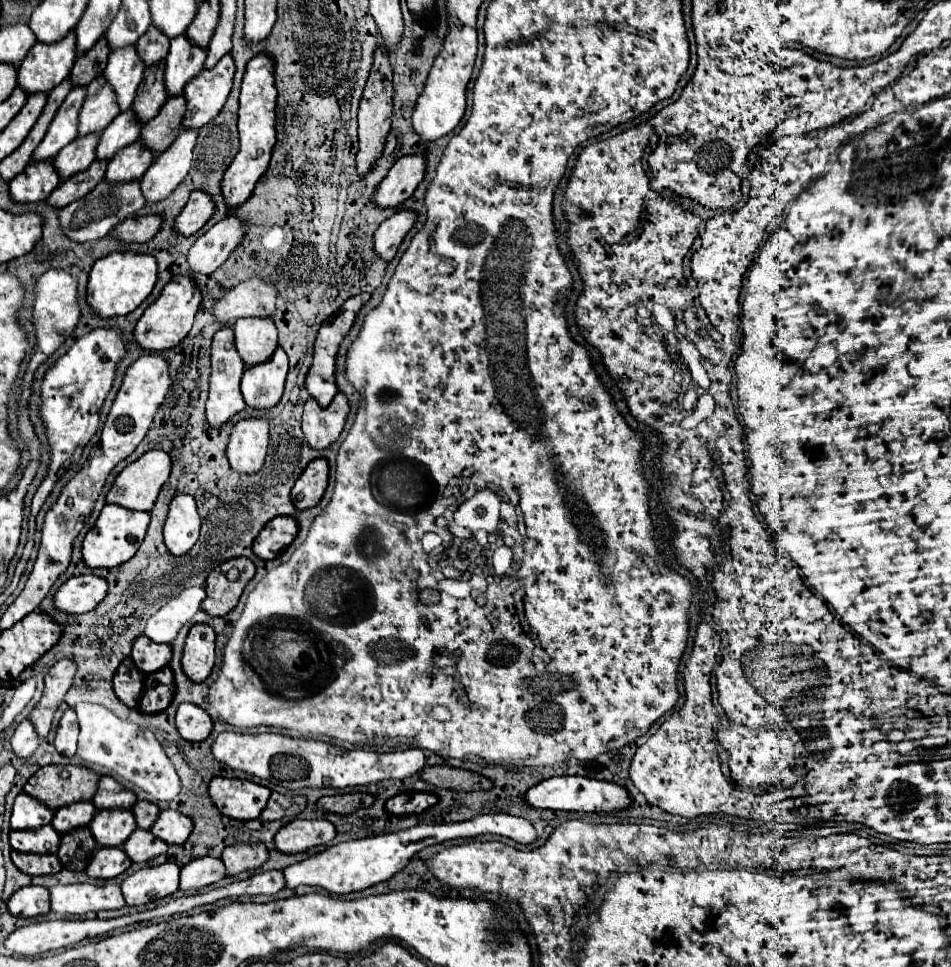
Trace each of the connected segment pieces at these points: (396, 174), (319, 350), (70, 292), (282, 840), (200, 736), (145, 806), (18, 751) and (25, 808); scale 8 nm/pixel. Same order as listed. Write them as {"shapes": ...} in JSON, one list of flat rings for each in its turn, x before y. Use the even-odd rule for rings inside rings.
{"shapes":[[[422,153,406,155,394,163,384,181,378,185,374,199,380,207,394,207,406,201,422,183,426,173,426,157]],[[360,293,358,297,350,297,350,299,342,305,342,309,340,309,334,317,326,319,326,321,322,323,322,327,320,327,320,333,318,333,316,345,314,345,314,361,312,361,312,367,310,367,308,375,306,375,306,389,308,389,308,393,310,393,322,407,330,405,330,401,332,401,334,395,338,393,338,385,336,385,336,355,338,355,338,347,340,347,340,343,344,341,344,337,348,335,348,331,352,329,360,307,362,307,368,299,370,299,370,293]],[[62,269,46,271,36,283,36,301,34,301,34,325,36,325,36,353,28,363,28,371,24,377,24,387,30,387,34,371,74,333,78,319,80,319,80,305,78,305,78,281]],[[294,819,276,833,276,847,282,853,300,853,332,841,336,835,328,819]],[[182,703,176,713,178,733,188,741,204,741,212,733,212,717,194,703]],[[138,801,132,807,132,811,136,815,136,823,138,823,140,829,150,829,154,825,158,813,160,813,160,809,154,803,150,803,150,801]],[[24,719,24,721,16,727,16,731,14,731,12,739,10,739,12,751,14,751,14,755,20,757,20,759,28,759,28,757,36,751,38,741,40,741,40,739,38,739,38,735,34,735,34,727,32,727,32,723,30,723,28,719]],[[20,793,14,801,10,823,12,823,12,829,36,829,36,827,48,825,52,817,54,817,52,809,48,809,38,799,26,793]]]}

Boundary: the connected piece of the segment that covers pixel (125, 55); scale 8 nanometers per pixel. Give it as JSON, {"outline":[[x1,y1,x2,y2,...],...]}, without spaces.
{"outline":[[120,47,112,49,106,65,106,79,112,85,112,89,118,95,118,105,122,111,126,111,136,97,136,89,142,81,144,73,144,63,136,53,136,47]]}

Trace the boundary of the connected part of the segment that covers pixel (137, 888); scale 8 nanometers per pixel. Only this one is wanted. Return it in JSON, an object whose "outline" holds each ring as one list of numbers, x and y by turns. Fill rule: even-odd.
{"outline":[[162,863,156,867,142,867,122,883,126,905,146,905,154,899,168,897,178,891,180,867,176,863]]}

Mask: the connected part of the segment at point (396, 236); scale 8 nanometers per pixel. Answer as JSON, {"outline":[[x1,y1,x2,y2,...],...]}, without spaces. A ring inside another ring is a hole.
{"outline":[[400,209,398,213,394,213,392,217,388,217,378,231,374,233,374,247,376,253,386,259,392,261,402,239,406,237,406,233,414,227,416,223,416,211,414,209]]}

